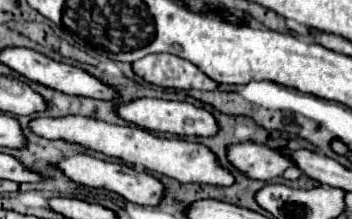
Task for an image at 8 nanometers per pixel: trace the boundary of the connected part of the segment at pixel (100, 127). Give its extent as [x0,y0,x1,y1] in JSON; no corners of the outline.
[30,117,236,187]

